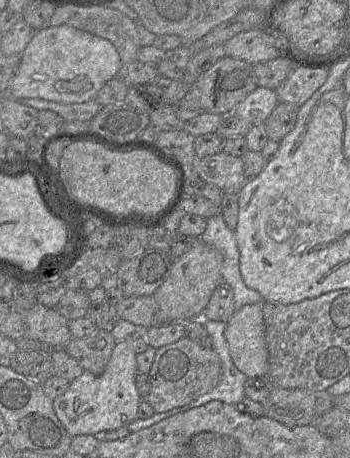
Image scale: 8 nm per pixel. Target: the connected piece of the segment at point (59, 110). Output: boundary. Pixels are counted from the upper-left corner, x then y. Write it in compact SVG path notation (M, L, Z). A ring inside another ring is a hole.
M24 99L20 101L38 111L51 110L65 121L89 122L102 108L102 105L96 99L72 104L58 103L44 99Z

